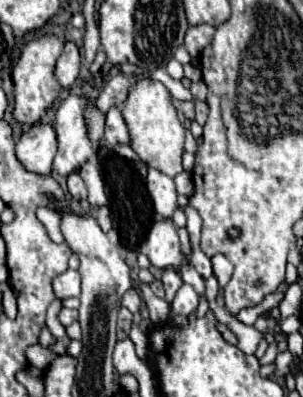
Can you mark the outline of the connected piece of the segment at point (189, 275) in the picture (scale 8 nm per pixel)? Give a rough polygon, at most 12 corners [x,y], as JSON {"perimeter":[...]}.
{"perimeter":[[190,263],[180,267],[184,283],[204,295],[204,279]]}

